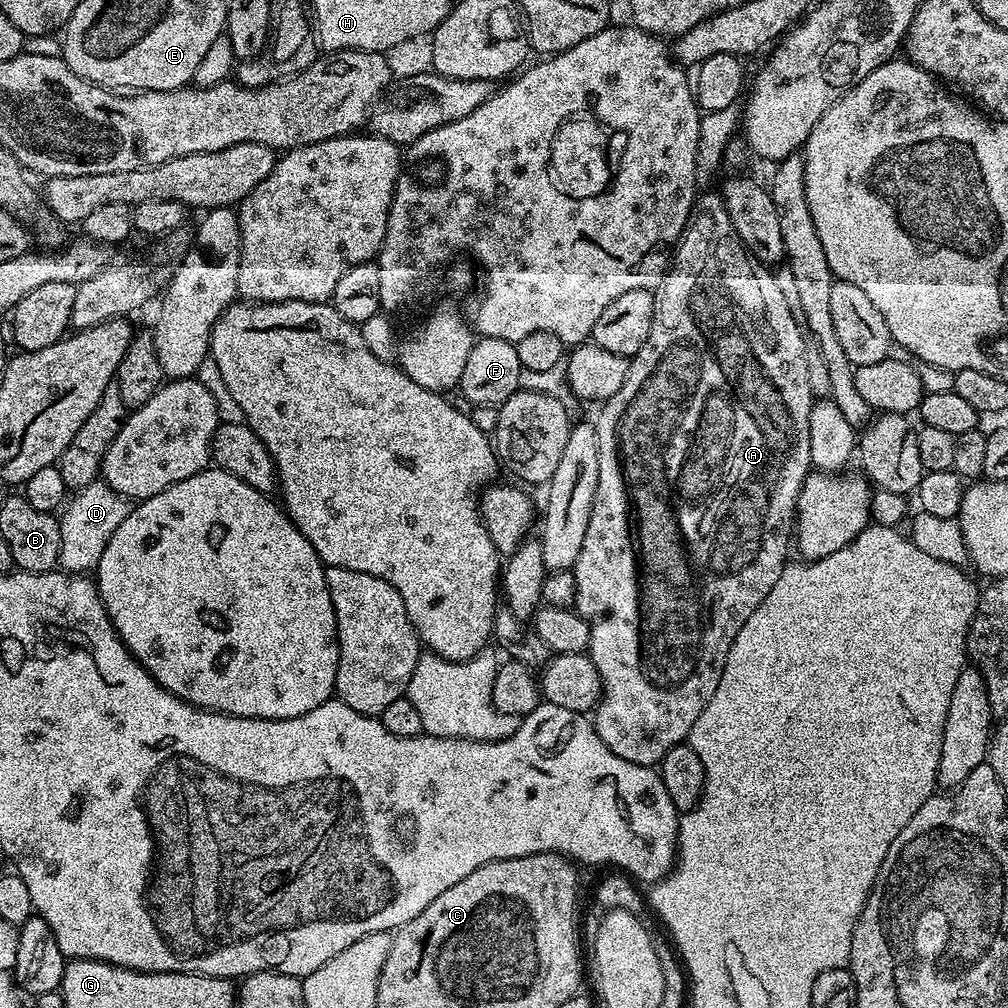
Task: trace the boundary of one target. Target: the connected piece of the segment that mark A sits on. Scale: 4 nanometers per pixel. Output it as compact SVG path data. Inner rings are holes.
M715 191L712 192L706 193L705 196L703 193L697 199L694 211L688 218L688 225L684 227L684 233L676 243L668 265L668 272L662 278L660 285L654 290L656 301L654 302L654 322L650 326L650 338L646 338L646 342L642 342L642 350L638 350L638 354L629 359L626 382L622 382L622 387L618 389L618 394L614 394L608 400L603 401L601 408L604 409L601 410L600 417L595 417L594 423L598 434L598 490L594 494L594 502L590 510L590 526L586 526L586 539L582 542L582 550L578 553L575 566L570 570L576 579L575 611L589 626L589 644L586 652L587 655L591 656L594 666L598 670L602 685L600 702L594 709L596 733L598 738L602 738L602 742L606 742L606 746L610 746L610 750L614 750L614 754L618 754L618 758L626 758L626 762L634 762L638 766L646 766L647 768L659 765L660 760L672 747L687 741L688 735L692 733L694 722L698 722L698 714L702 714L702 710L706 710L710 698L714 698L714 690L718 690L718 678L722 678L722 670L726 666L726 654L730 654L730 646L734 642L738 630L742 630L746 618L750 618L750 614L754 614L754 610L758 610L762 598L766 598L766 594L770 594L770 590L774 590L774 582L778 582L784 565L789 563L788 548L790 552L790 541L794 536L798 494L802 490L804 479L808 477L808 473L812 468L812 459L810 458L810 410L814 403L814 397L807 373L810 356L808 352L804 353L804 338L806 340L806 336L802 331L801 321L798 319L790 300L790 305L788 305L788 300L784 297L784 292L780 289L779 282L772 277L773 269L767 264L761 264L759 258L753 256L748 251L747 246L738 238L738 234L730 222L730 214L724 208L723 196Z

